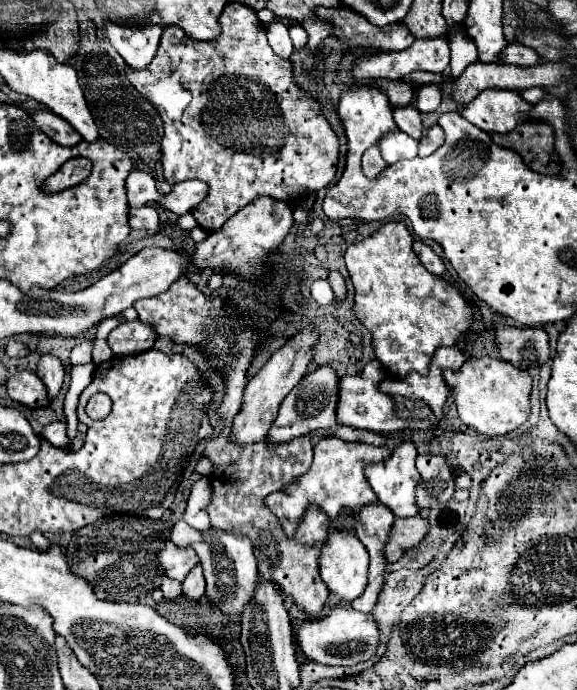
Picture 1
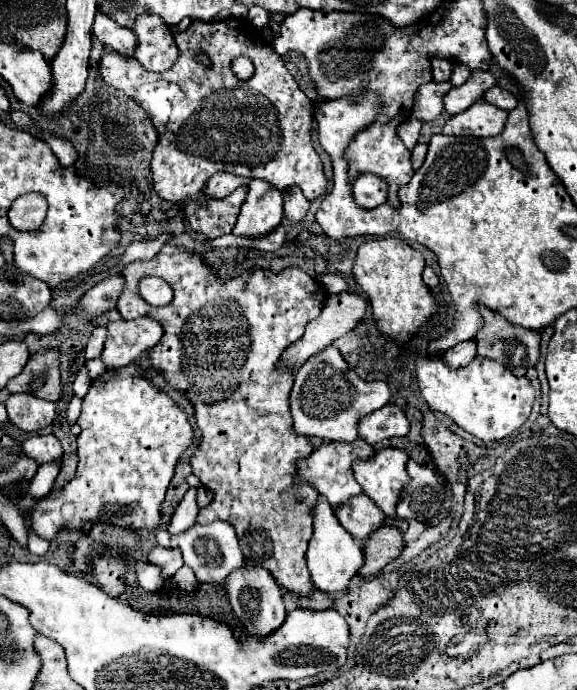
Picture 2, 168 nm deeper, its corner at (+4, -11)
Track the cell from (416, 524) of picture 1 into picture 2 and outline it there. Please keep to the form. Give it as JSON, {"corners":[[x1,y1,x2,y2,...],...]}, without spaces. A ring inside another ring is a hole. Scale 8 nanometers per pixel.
{"corners":[[381,526,365,540,365,562,359,568,361,576,375,576,379,574,389,562,401,556,405,548,403,532,395,526]]}

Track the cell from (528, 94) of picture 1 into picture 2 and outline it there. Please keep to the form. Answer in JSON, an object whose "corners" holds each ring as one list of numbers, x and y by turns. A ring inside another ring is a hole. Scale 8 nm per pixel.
{"corners":[[493,86,491,90,487,90,485,92,485,100,495,104,495,106,499,106,499,108,503,108,503,110,513,110,519,104,519,100,511,92,507,92,507,90,499,88,499,86]]}

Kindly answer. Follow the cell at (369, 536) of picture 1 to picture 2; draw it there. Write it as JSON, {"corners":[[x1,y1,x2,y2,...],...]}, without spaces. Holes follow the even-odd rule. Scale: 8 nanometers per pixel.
{"corners":[[365,494,351,498,347,504,337,508,335,516,337,516,339,524,357,542,367,540,385,522,385,514,381,512,381,508,377,508,377,504,371,498,367,498]]}

